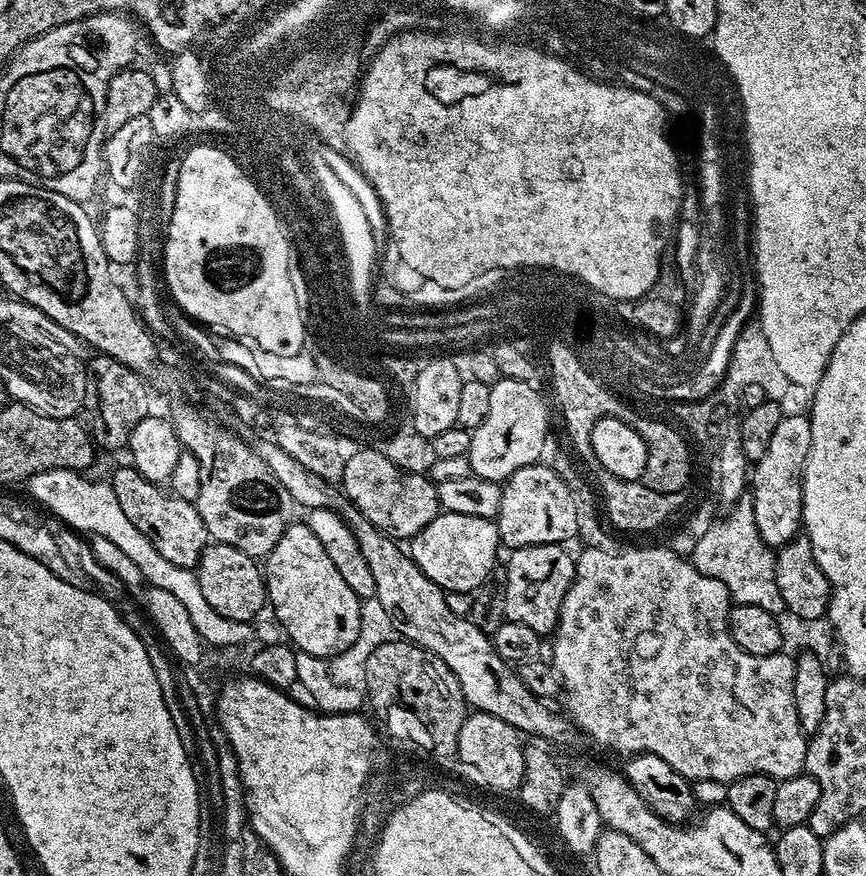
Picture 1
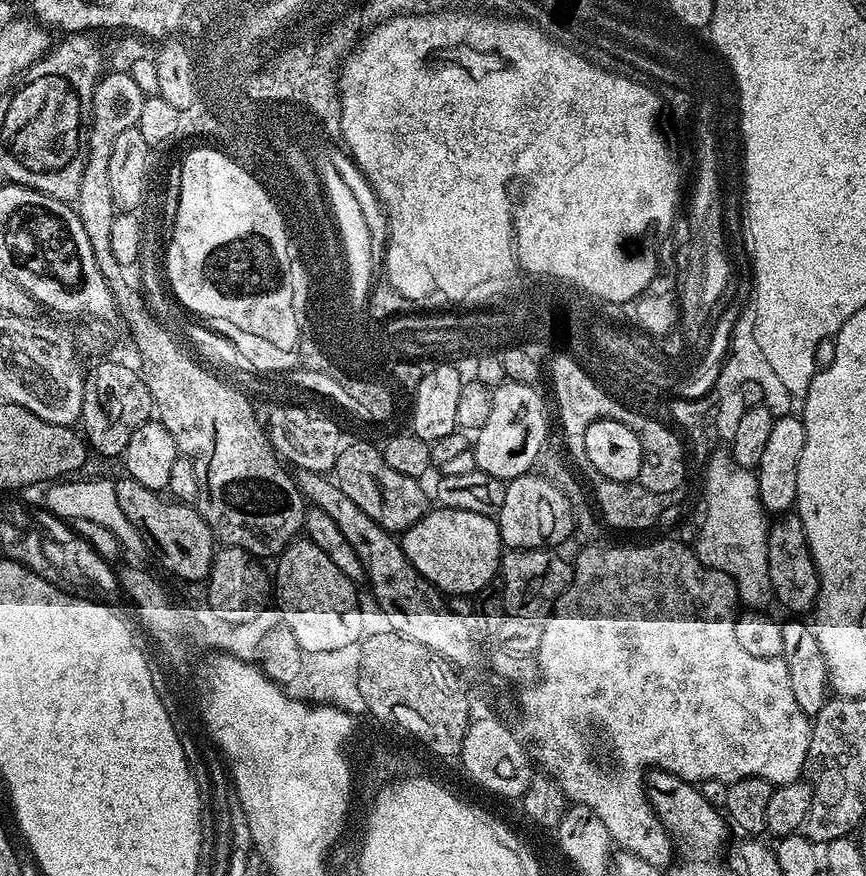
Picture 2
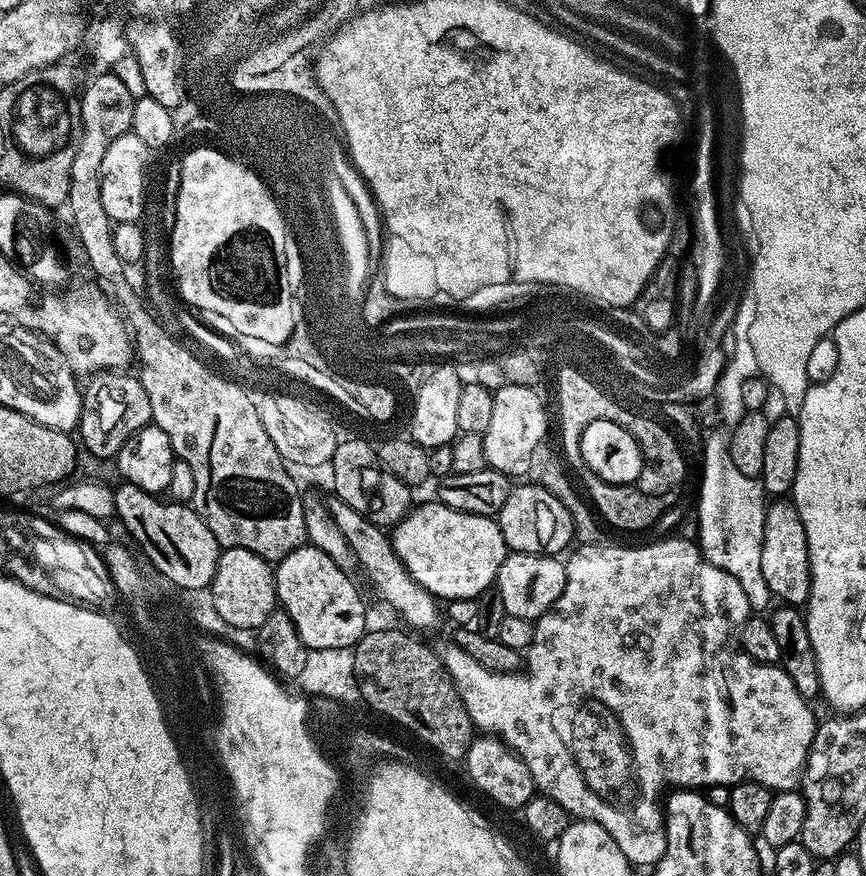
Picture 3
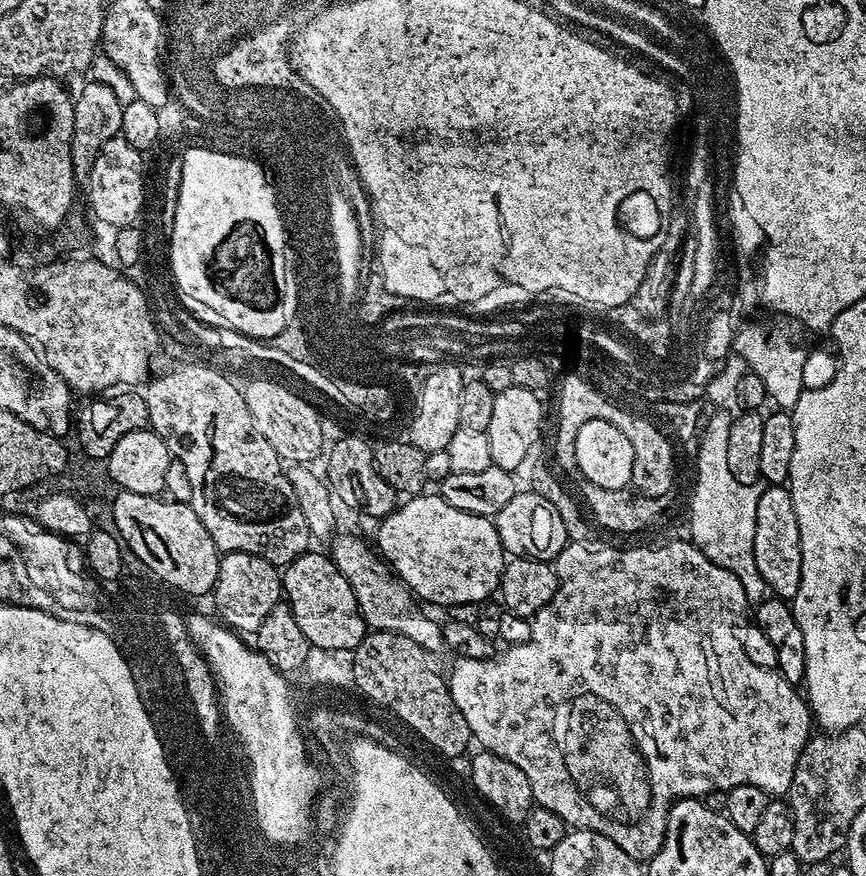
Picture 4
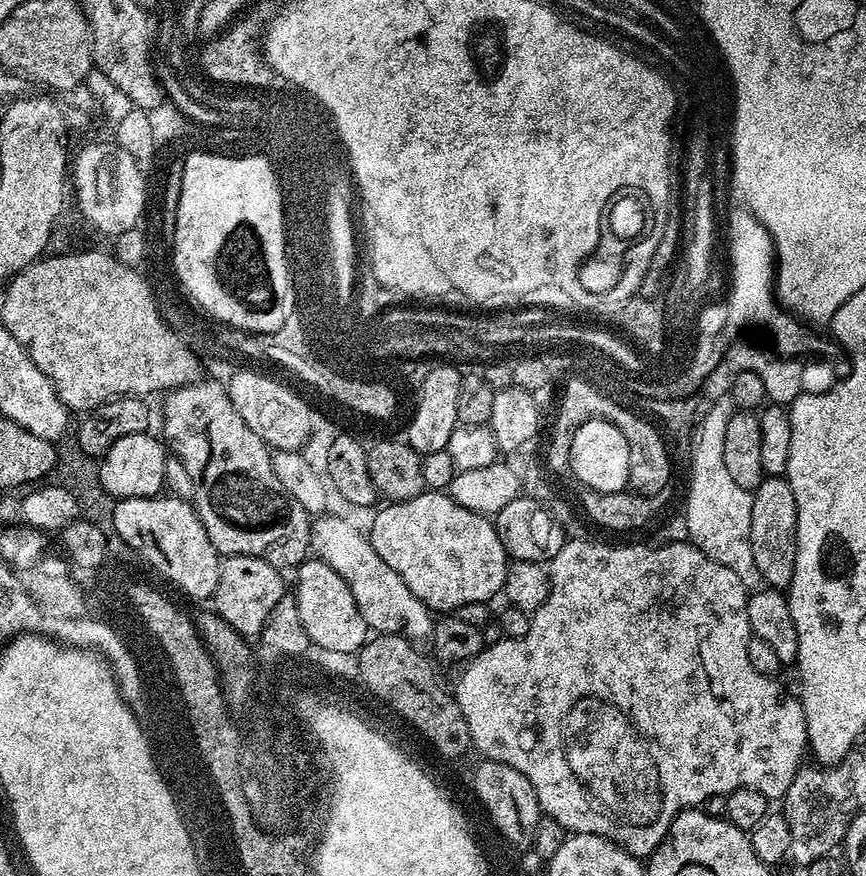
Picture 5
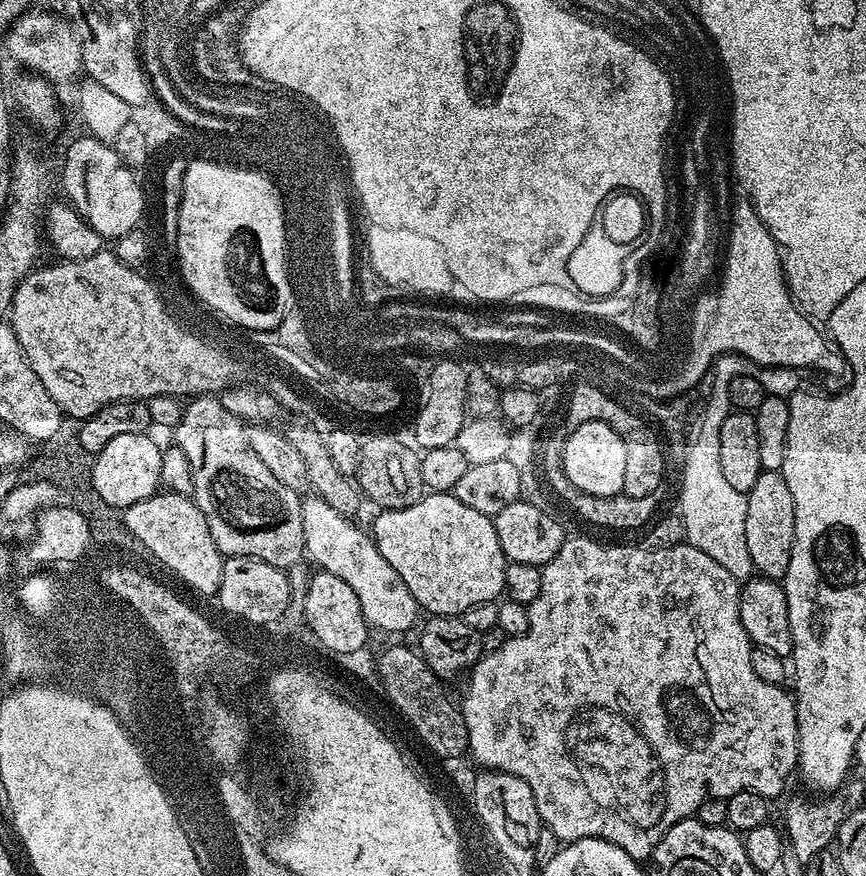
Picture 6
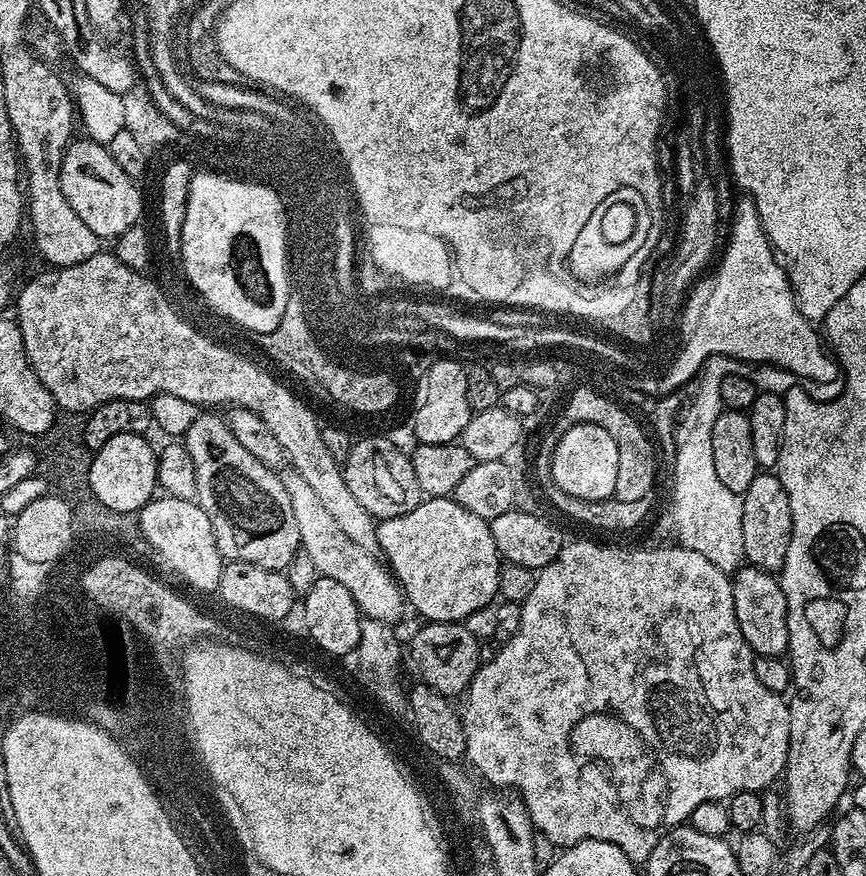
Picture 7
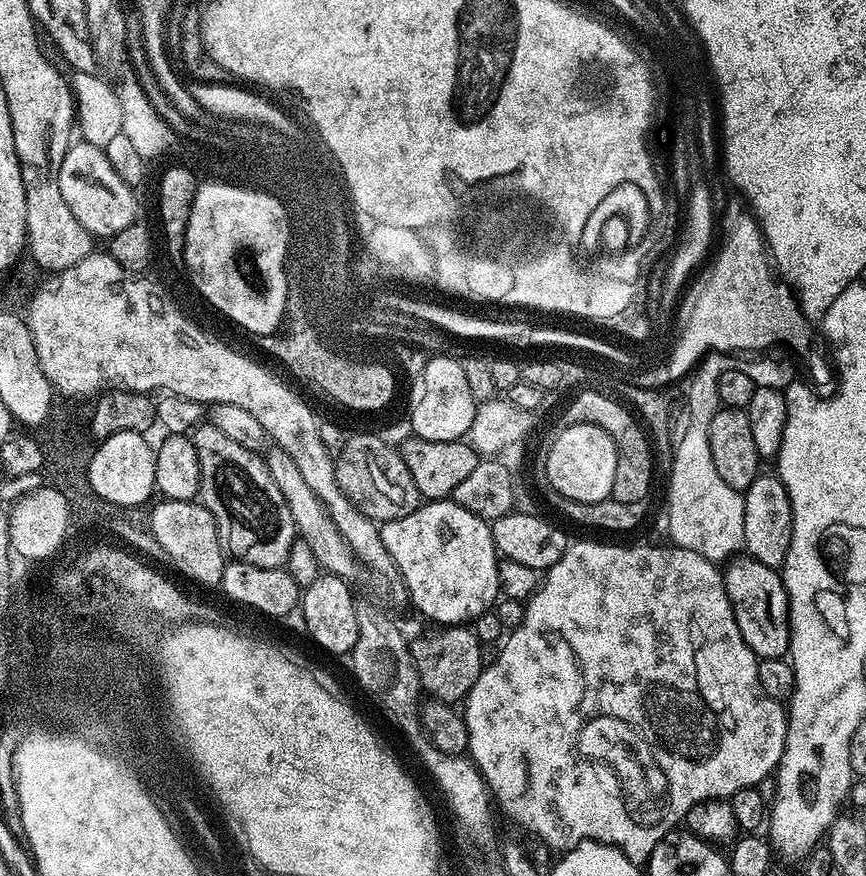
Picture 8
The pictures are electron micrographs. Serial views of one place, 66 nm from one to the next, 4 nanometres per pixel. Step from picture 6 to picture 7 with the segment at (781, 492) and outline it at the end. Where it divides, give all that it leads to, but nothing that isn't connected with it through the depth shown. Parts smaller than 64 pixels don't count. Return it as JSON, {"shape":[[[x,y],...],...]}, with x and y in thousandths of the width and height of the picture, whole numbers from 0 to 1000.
{"shape":[[[875,539],[866,558],[857,566],[857,623],[859,624],[860,640],[870,648],[881,648],[883,653],[900,654],[908,642],[908,628],[912,628],[915,613],[915,583],[912,582],[911,566],[900,542],[891,539]]]}

